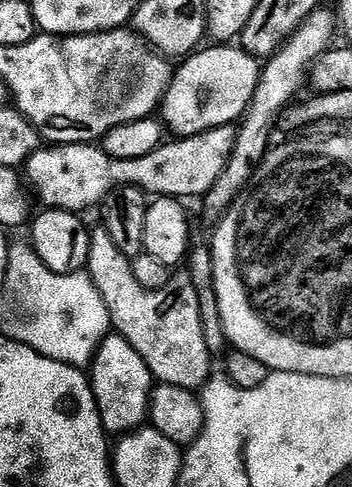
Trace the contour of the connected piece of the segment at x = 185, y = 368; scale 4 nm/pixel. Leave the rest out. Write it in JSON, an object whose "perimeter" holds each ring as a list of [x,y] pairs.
{"perimeter":[[[101,227],[90,230],[89,259],[85,271],[93,279],[97,291],[101,291],[101,299],[105,299],[105,307],[111,316],[111,324],[114,332],[124,337],[130,345],[145,359],[152,378],[156,382],[173,387],[185,387],[192,391],[202,390],[207,383],[207,378],[212,376],[211,362],[213,356],[206,349],[204,332],[202,331],[201,311],[198,307],[197,291],[187,275],[176,276],[165,287],[157,287],[157,291],[149,291],[133,279],[133,267],[131,258],[121,255],[117,251],[117,243],[109,239],[109,231]]]}

